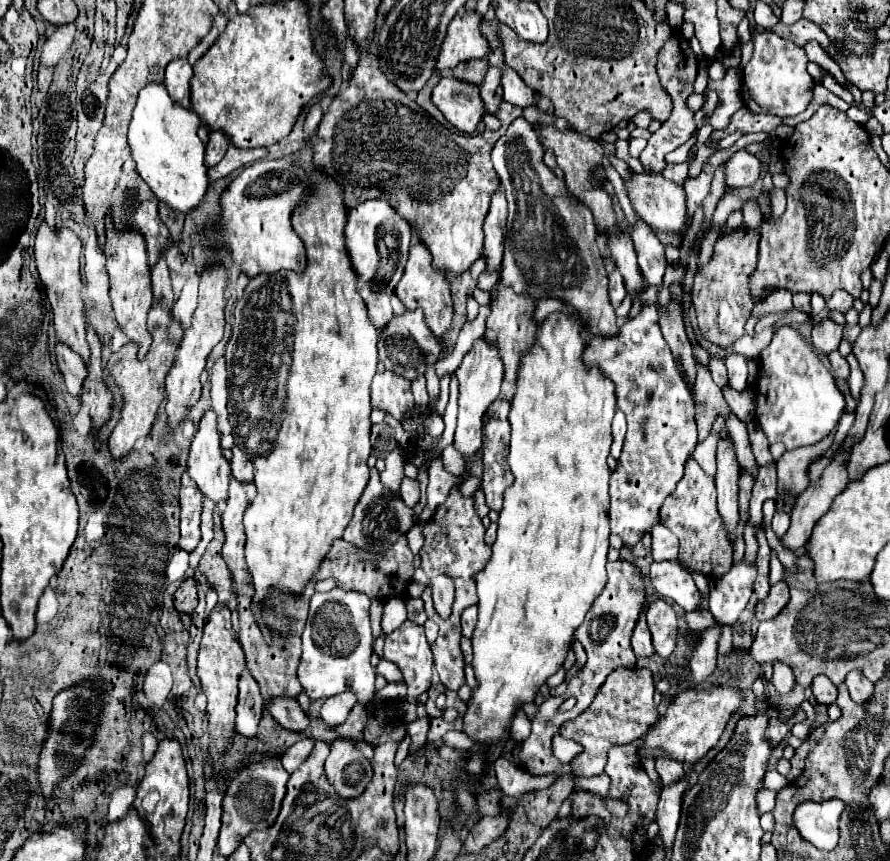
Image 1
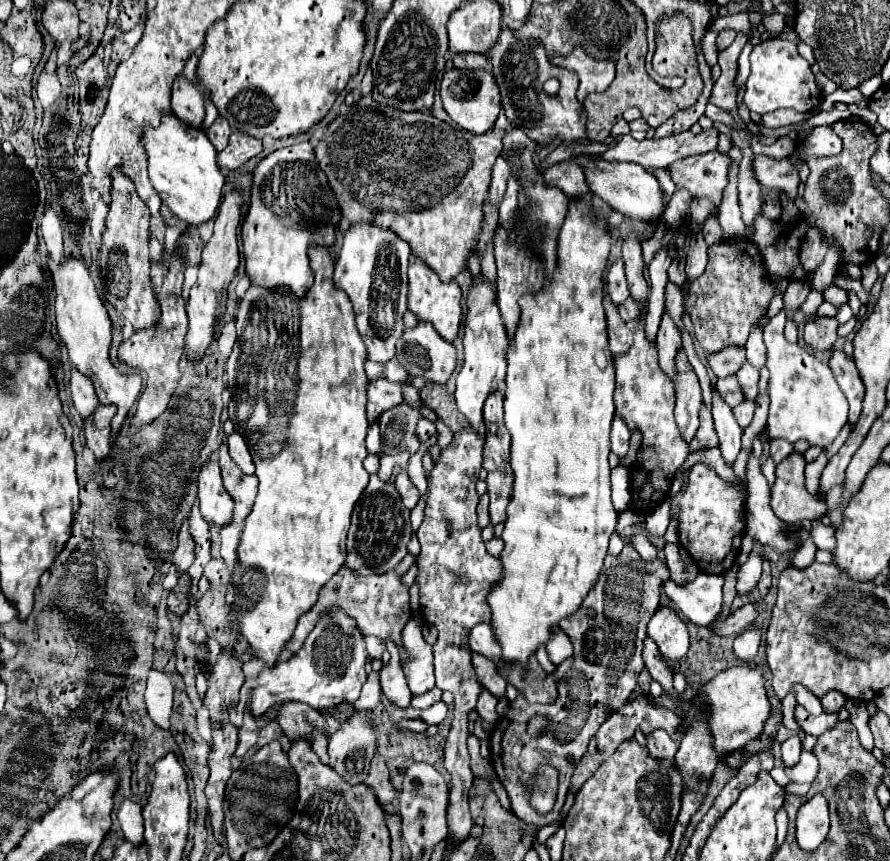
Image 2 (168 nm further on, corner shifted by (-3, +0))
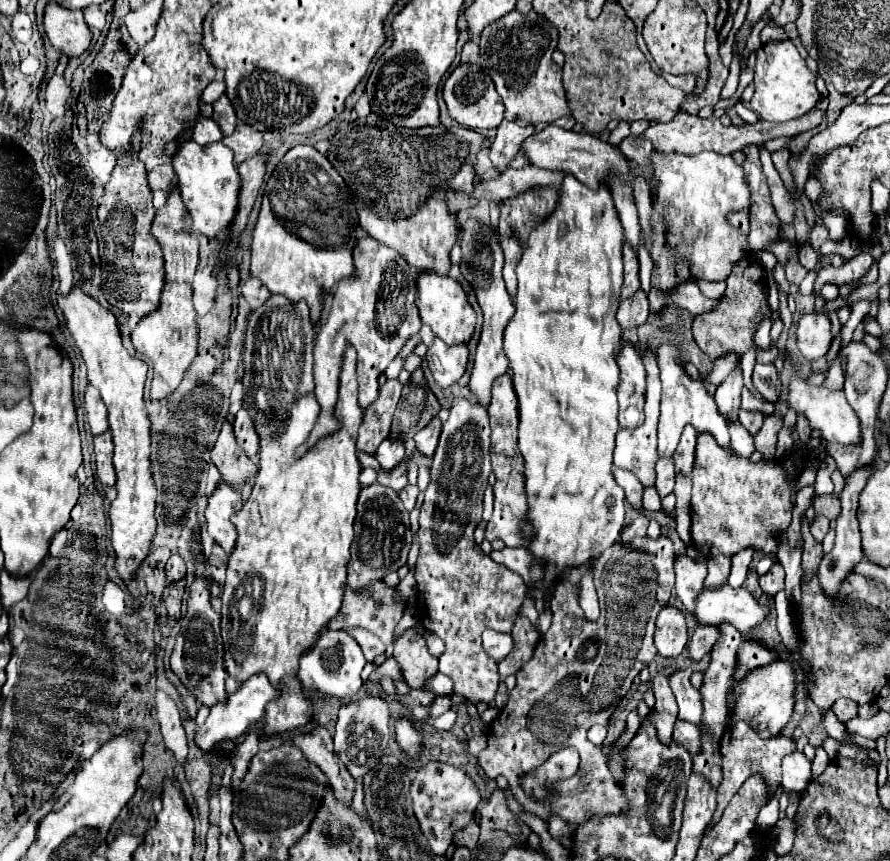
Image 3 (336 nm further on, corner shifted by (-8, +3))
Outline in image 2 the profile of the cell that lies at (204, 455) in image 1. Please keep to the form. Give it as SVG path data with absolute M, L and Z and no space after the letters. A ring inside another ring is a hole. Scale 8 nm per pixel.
M207 461L199 473L199 509L203 519L209 525L225 527L231 523L233 517L233 501L227 497L227 491L221 483L221 471L219 465L213 461Z

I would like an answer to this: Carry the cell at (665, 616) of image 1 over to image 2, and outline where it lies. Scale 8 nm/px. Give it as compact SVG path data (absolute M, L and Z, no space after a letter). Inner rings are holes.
M659 607L647 625L647 637L657 643L661 655L669 661L677 661L689 651L687 625L671 607Z

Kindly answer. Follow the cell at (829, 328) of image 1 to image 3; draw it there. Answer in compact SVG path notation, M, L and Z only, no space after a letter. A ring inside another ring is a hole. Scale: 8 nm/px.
M804 314L798 324L798 348L808 360L818 360L826 356L830 344L832 344L832 332L830 332L830 318L826 314Z

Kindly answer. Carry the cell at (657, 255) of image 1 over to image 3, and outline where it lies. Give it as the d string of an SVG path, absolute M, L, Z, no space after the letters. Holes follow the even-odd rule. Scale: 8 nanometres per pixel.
M670 342L658 348L658 366L662 372L662 402L660 402L660 424L658 424L658 454L672 456L678 446L680 434L686 424L692 424L698 432L710 432L720 446L730 446L730 434L724 418L716 410L712 396L706 392L702 382L696 382L688 376L684 364L678 358L678 348Z

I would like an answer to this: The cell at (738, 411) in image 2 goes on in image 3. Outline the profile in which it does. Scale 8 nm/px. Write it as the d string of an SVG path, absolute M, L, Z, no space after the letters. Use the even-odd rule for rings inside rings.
M740 410L740 424L742 424L752 436L760 430L762 422L764 422L762 412L746 412L746 410Z

